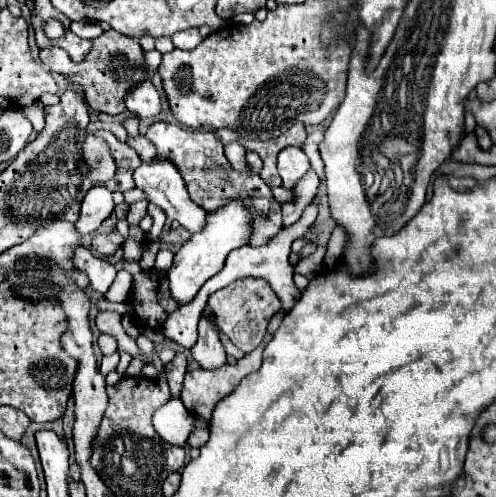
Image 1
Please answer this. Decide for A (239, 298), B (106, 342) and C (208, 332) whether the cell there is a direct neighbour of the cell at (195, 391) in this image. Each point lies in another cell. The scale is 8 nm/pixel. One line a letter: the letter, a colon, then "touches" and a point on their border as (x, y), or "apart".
A: touches (257, 346)
B: apart
C: touches (213, 369)

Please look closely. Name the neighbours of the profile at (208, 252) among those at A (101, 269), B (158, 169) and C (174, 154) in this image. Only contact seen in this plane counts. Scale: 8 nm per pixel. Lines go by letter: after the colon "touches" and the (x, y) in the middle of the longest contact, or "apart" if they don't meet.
A: apart
B: touches (204, 225)
C: touches (246, 206)

